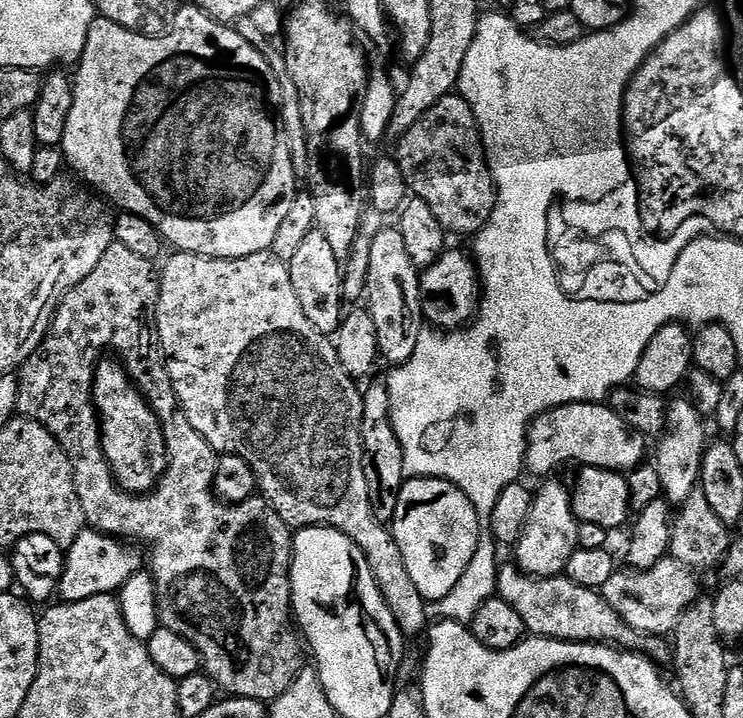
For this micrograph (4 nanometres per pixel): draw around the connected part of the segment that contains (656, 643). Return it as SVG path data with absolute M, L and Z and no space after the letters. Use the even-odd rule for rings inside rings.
M505 563L498 574L499 599L510 602L522 617L525 629L533 637L545 640L570 640L578 644L607 644L624 650L639 650L653 661L669 659L670 648L659 636L634 630L620 617L595 588L578 586L567 575L529 576L515 563Z

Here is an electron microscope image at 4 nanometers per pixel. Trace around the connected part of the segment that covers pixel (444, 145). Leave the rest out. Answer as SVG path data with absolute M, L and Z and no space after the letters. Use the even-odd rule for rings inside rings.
M449 94L430 106L398 140L398 146L394 159L400 163L409 193L434 210L434 218L438 218L445 233L457 232L472 238L481 232L496 205L496 184L488 169L474 110L470 110L463 96Z

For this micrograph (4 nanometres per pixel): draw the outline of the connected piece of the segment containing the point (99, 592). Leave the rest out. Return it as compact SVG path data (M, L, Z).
M95 530L80 532L76 541L66 549L65 568L58 581L59 599L73 604L86 598L119 593L124 583L142 568L140 556L132 548L135 547L115 536L106 536Z

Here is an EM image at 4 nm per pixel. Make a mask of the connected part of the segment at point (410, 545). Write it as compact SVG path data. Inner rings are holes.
M412 478L404 483L398 494L396 513L390 521L390 531L392 539L398 542L398 550L402 550L406 571L425 601L446 598L446 594L458 586L458 578L466 574L466 566L470 566L470 558L474 558L478 550L480 527L480 513L474 510L464 491L449 480Z

